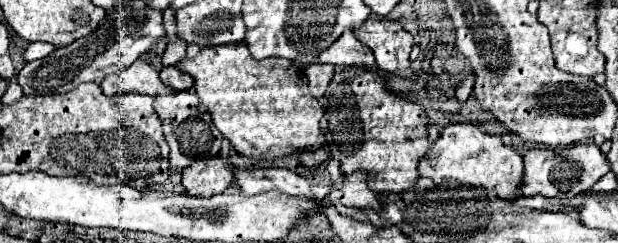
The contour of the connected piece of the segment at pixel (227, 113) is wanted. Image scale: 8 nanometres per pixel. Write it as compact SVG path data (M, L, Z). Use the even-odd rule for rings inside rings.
M225 44L203 48L195 58L185 58L177 64L181 70L195 78L195 92L199 96L201 112L209 112L213 124L233 144L235 152L255 160L283 158L299 150L317 150L325 146L325 136L319 130L323 106L309 94L305 72L285 58L255 60L249 56L245 44Z

